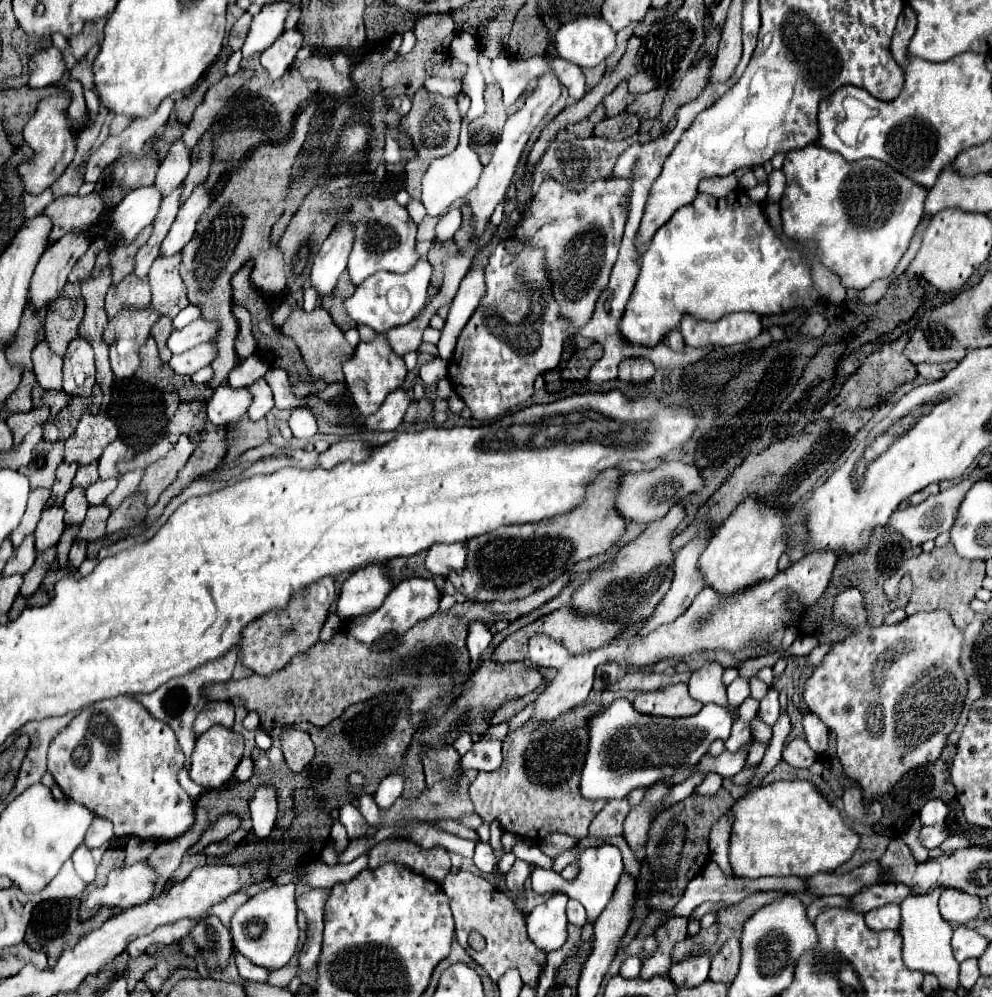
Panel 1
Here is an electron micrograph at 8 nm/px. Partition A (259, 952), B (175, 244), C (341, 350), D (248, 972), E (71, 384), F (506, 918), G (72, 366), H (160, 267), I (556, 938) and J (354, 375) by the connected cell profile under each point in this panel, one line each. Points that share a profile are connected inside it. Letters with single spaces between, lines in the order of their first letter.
A
B
C
D
E G
F
H
I
J

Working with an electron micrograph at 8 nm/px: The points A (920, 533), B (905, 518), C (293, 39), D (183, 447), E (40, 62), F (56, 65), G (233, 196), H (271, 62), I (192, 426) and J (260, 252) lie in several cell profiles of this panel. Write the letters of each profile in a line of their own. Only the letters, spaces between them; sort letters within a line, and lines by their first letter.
A B
C H
D
E F
G J
I

